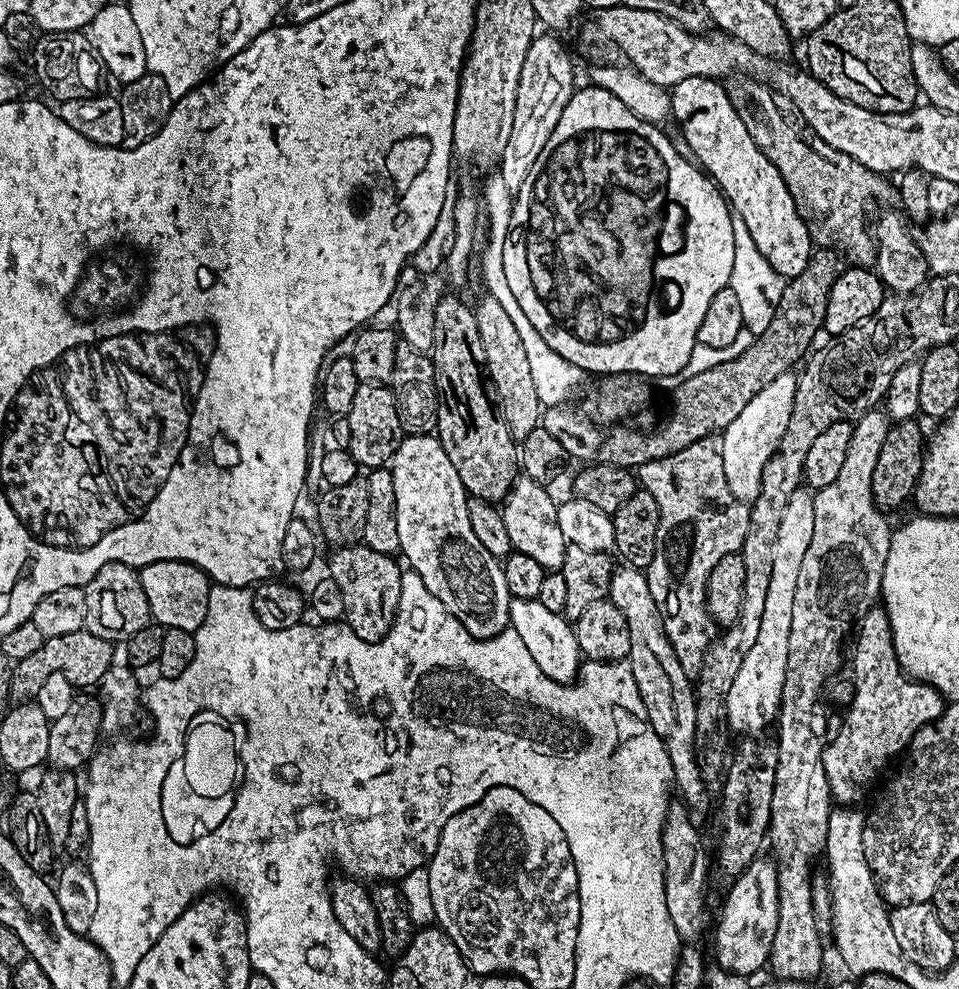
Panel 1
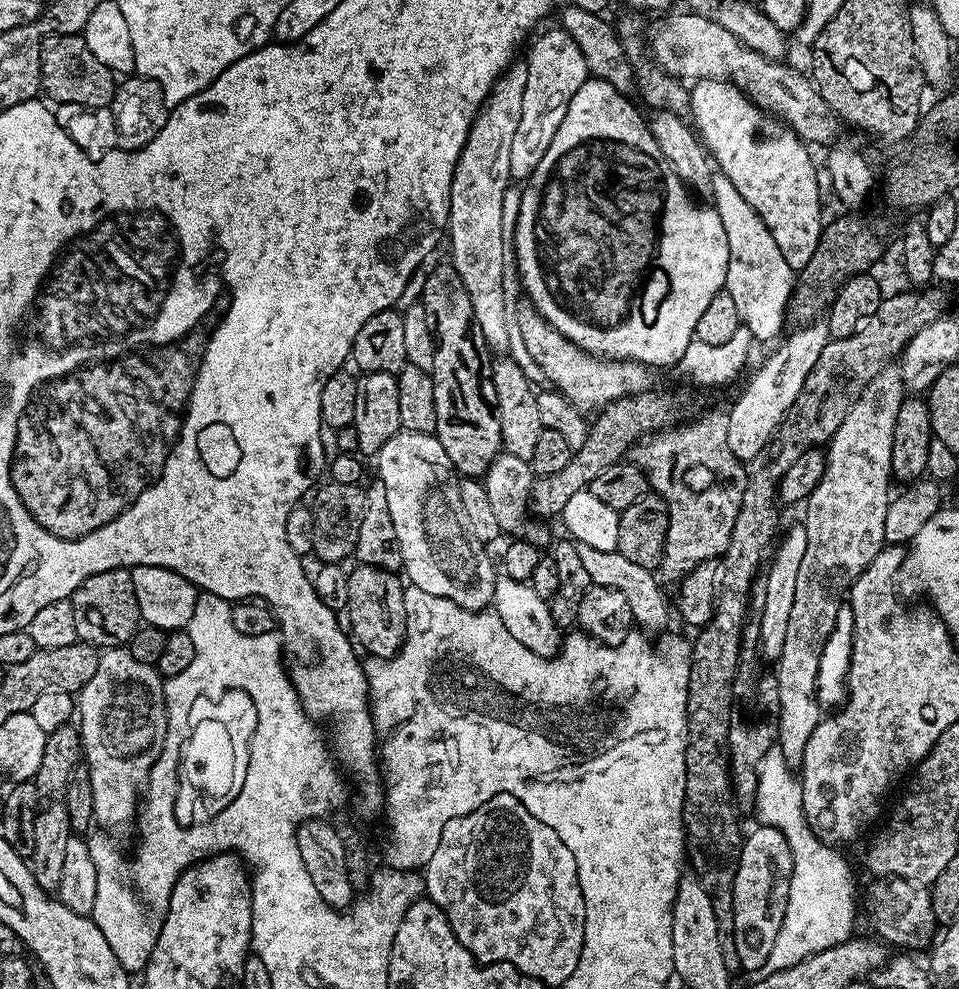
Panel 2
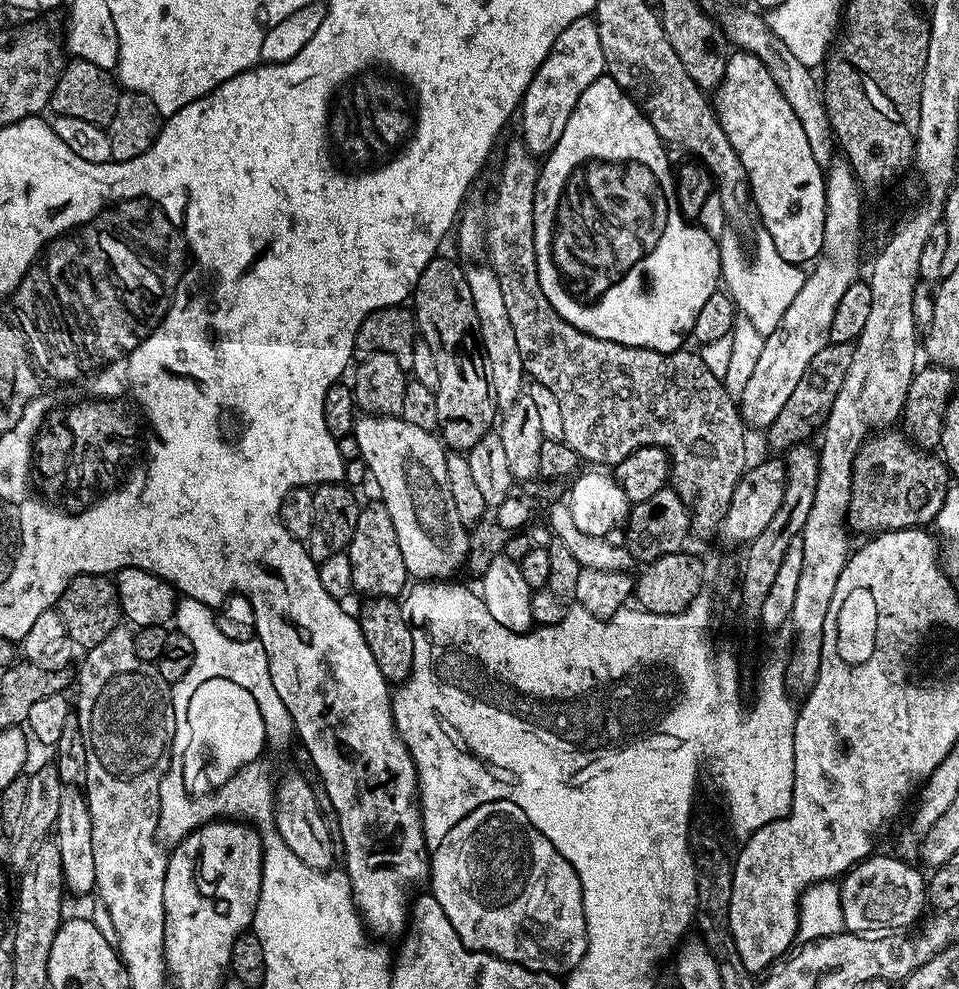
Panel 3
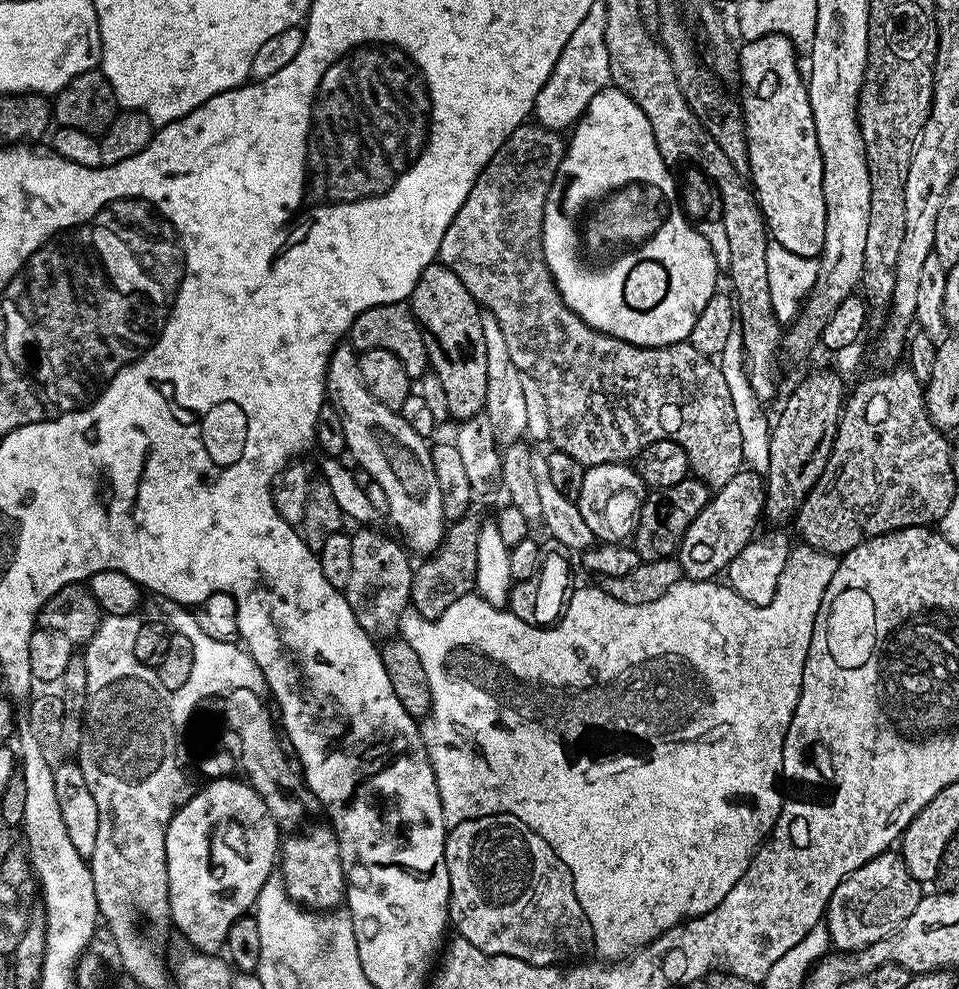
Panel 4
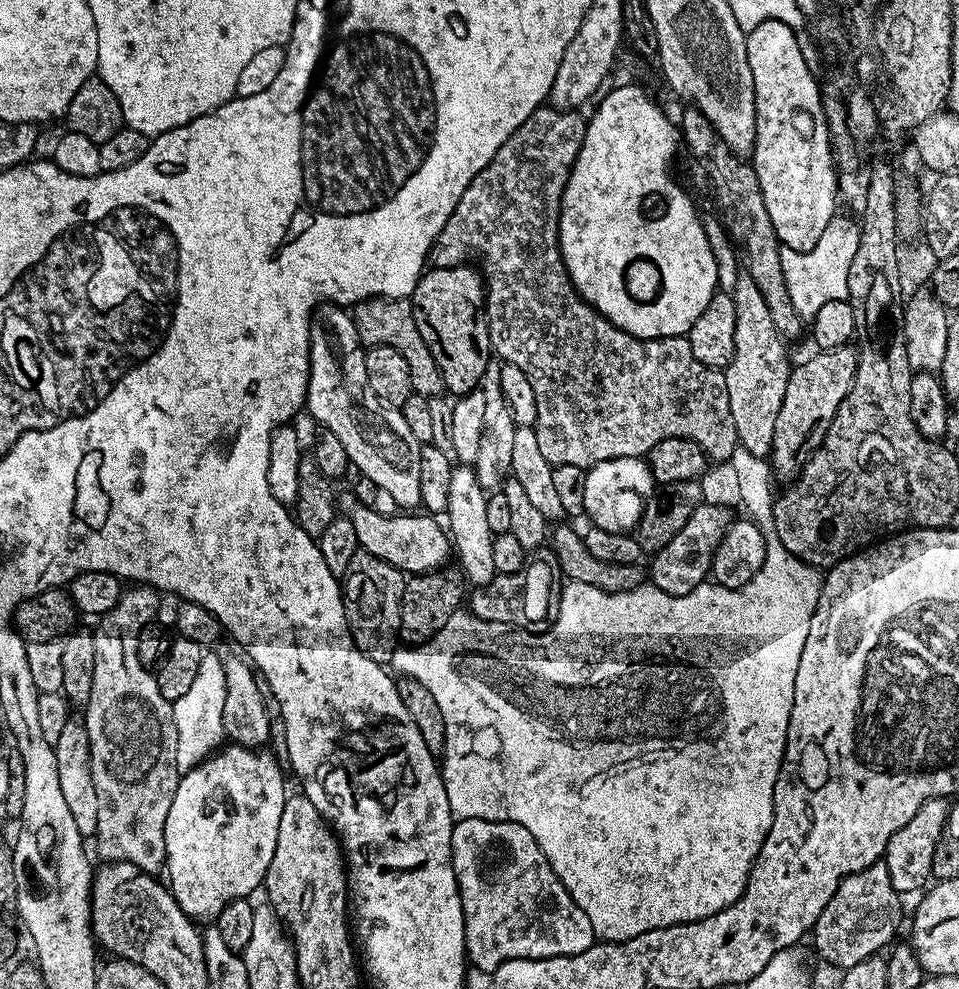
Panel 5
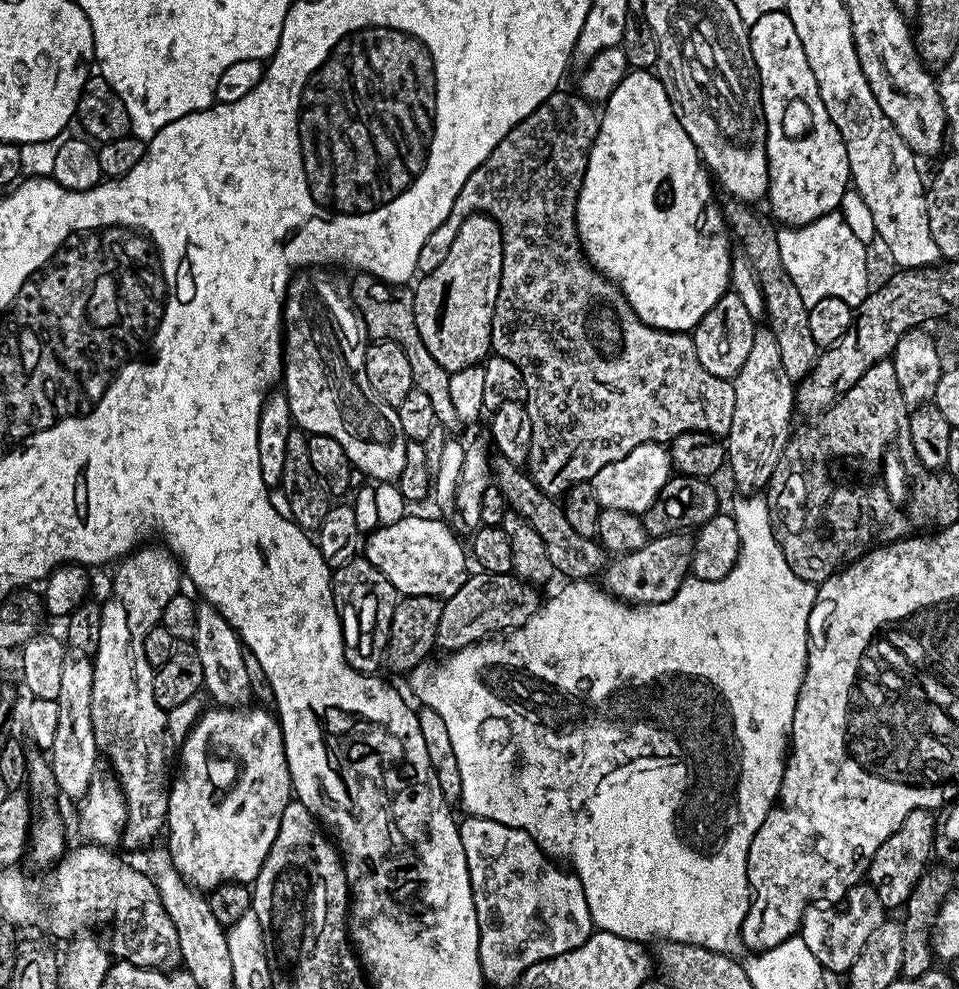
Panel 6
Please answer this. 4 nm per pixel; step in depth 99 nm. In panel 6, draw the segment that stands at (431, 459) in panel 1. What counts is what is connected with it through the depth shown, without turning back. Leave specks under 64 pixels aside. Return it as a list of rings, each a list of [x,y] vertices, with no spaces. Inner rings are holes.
[[[304,270],[299,274],[293,275],[292,281],[288,284],[288,298],[284,302],[284,375],[282,377],[282,391],[288,398],[290,406],[290,414],[293,421],[305,433],[314,436],[329,436],[334,438],[334,442],[338,442],[338,446],[342,446],[342,450],[346,450],[346,458],[350,461],[353,469],[357,472],[363,472],[365,477],[372,482],[396,482],[399,481],[402,470],[406,466],[406,450],[409,441],[404,436],[402,430],[402,422],[398,422],[398,414],[393,405],[387,404],[382,398],[378,398],[374,394],[374,390],[370,386],[370,382],[364,373],[364,349],[366,347],[365,337],[362,335],[362,325],[359,315],[350,303],[349,297],[344,296],[328,281],[328,276],[324,270]]]

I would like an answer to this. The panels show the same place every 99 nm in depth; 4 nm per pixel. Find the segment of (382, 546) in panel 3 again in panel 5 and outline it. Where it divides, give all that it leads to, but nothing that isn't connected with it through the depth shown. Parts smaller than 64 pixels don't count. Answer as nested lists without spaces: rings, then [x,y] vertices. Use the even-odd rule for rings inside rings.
[[[363,550],[350,558],[348,572],[342,577],[342,595],[344,609],[348,615],[348,629],[352,631],[352,640],[374,662],[387,665],[395,657],[398,637],[401,635],[400,603],[406,581],[405,573],[390,562],[376,558]]]

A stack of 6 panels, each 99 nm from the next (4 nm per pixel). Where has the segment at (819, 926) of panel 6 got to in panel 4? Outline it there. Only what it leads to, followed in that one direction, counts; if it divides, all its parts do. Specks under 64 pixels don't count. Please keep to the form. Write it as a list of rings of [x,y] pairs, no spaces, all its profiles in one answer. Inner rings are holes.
[[[899,855],[875,856],[846,876],[830,898],[826,923],[831,947],[844,954],[855,954],[864,945],[874,943],[878,934],[891,932],[914,914],[914,906],[918,906],[922,895],[920,888],[921,881],[908,873]]]

